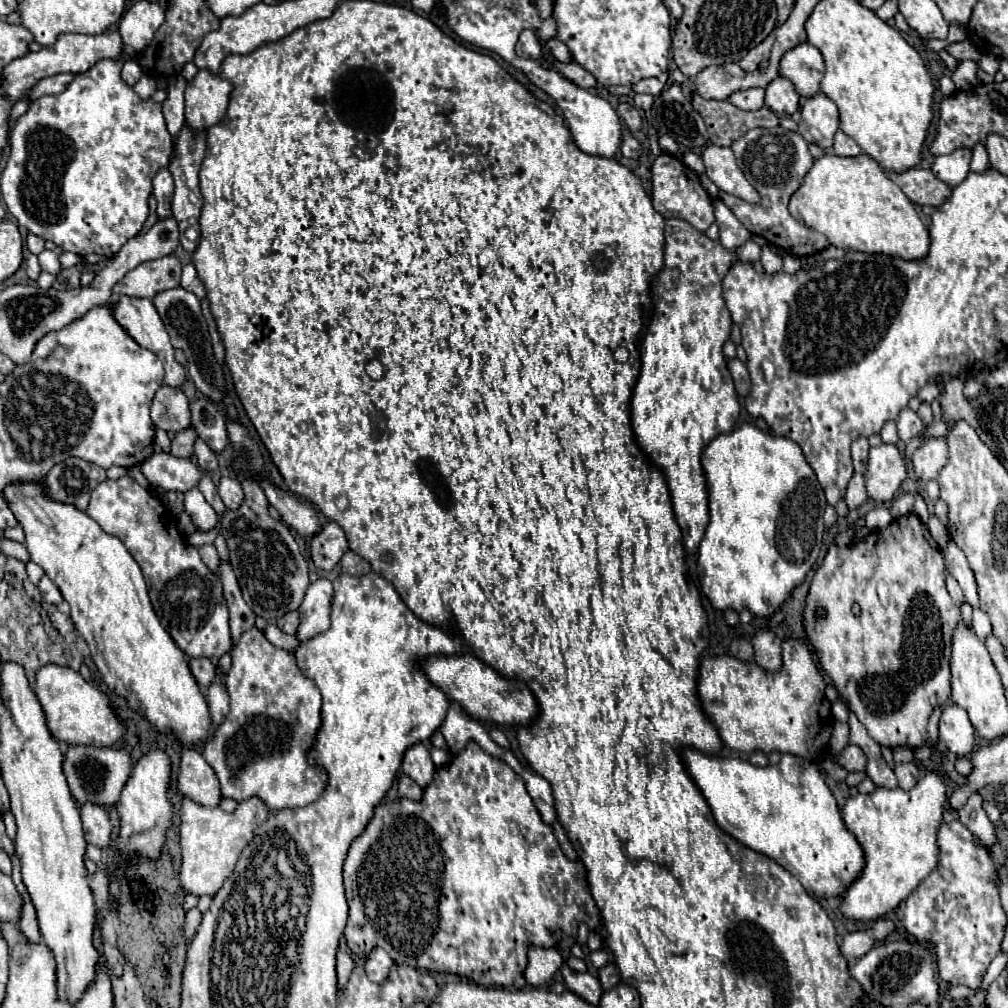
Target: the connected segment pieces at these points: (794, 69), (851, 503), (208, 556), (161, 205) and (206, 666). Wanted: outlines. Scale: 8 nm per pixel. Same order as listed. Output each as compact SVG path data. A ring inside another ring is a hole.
M804 42L782 56L780 76L794 82L800 96L814 96L820 92L820 80L824 76L824 58L818 48Z
M854 474L852 476L852 480L850 480L850 484L848 484L848 492L846 492L846 504L848 504L848 508L850 510L854 510L854 508L858 508L858 506L862 506L864 502L866 502L866 488L864 488L864 478L860 476L860 474Z
M202 544L202 546L198 548L198 552L200 552L202 560L206 562L206 566L208 566L212 572L216 572L216 574L218 574L218 564L220 564L220 558L218 558L218 552L216 552L214 544Z
M168 168L160 170L154 178L154 188L152 188L152 194L158 202L158 216L160 218L166 218L170 216L170 202L172 202L172 194L174 194L174 180L172 180L172 174Z
M196 658L196 660L190 660L190 670L200 686L202 692L208 690L208 686L214 682L214 676L216 676L216 670L212 666L212 662L208 658Z

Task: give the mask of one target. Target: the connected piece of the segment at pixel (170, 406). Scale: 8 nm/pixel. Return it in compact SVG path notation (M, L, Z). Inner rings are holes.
M162 386L152 400L150 416L156 428L162 428L166 432L180 432L190 424L188 400L180 390Z

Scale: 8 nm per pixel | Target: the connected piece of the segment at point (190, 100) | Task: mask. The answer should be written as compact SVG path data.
M200 70L186 86L186 122L190 128L202 130L220 122L230 94L232 84L228 80L210 70Z

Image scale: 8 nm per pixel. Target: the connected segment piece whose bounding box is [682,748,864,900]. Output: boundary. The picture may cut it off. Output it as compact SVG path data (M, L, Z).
M690 748L682 756L692 780L712 808L716 824L796 876L808 894L818 900L840 898L860 878L864 848L846 828L816 764L784 754L776 766L758 768L740 758L716 758Z

